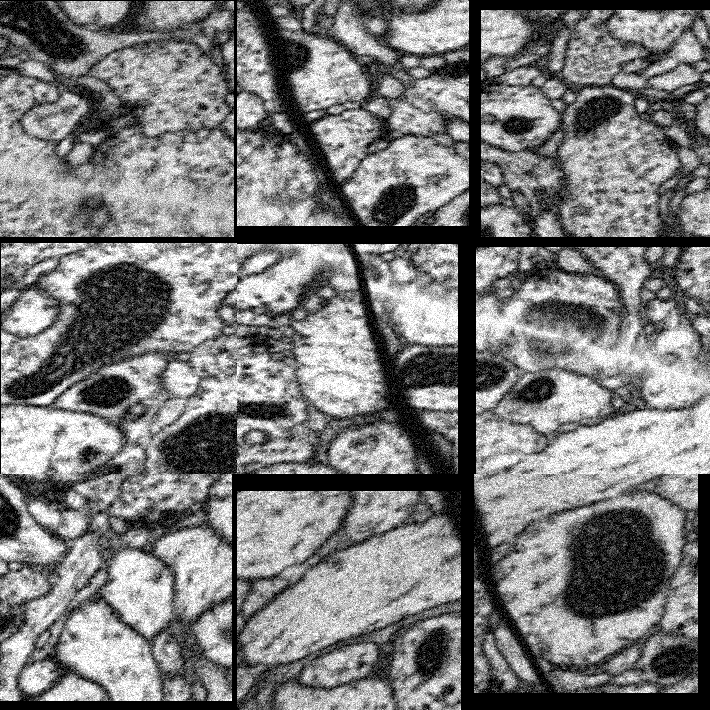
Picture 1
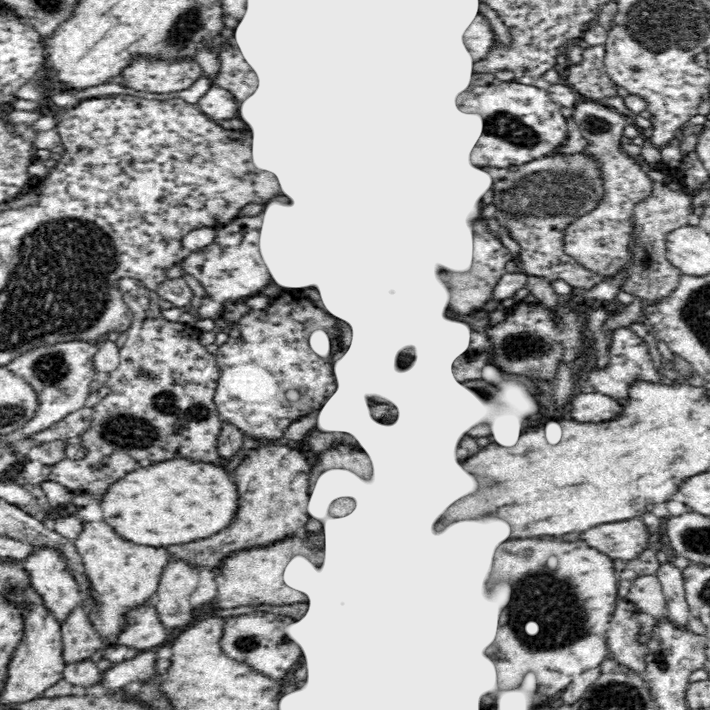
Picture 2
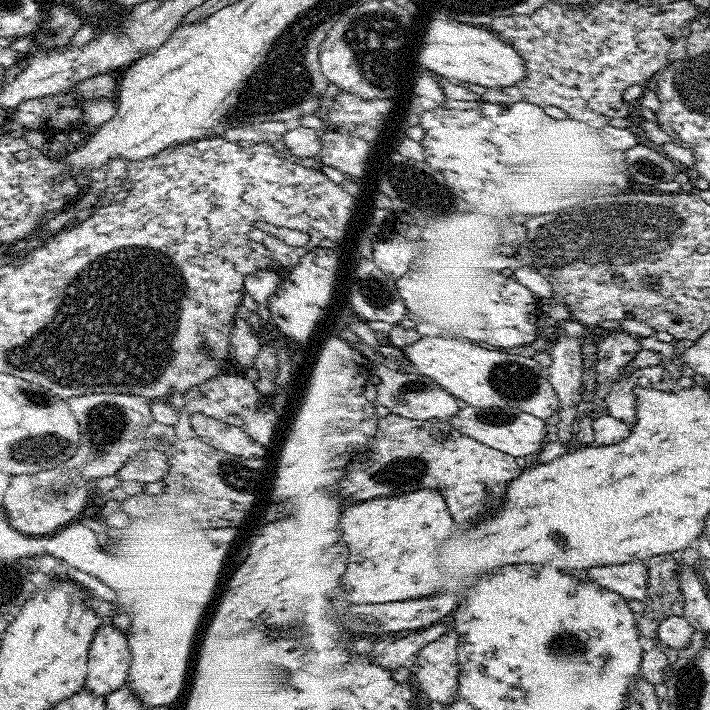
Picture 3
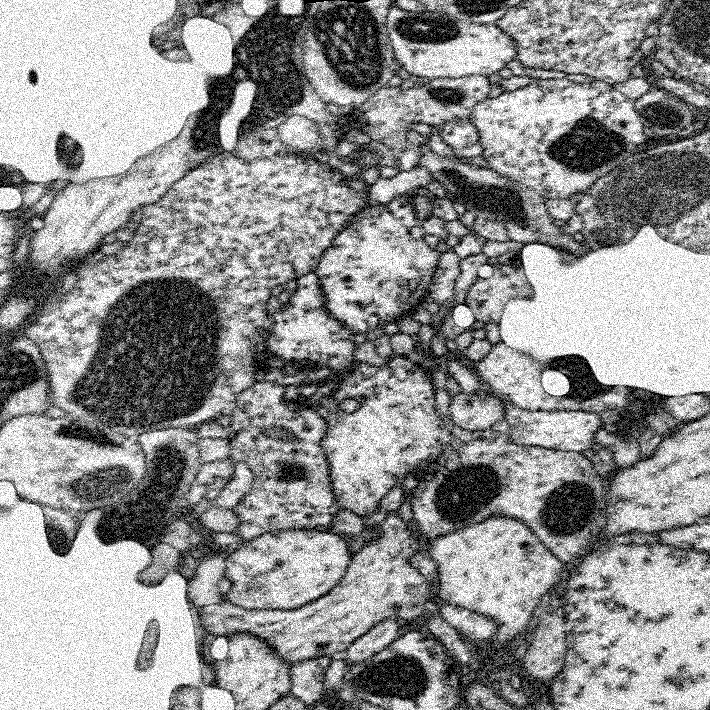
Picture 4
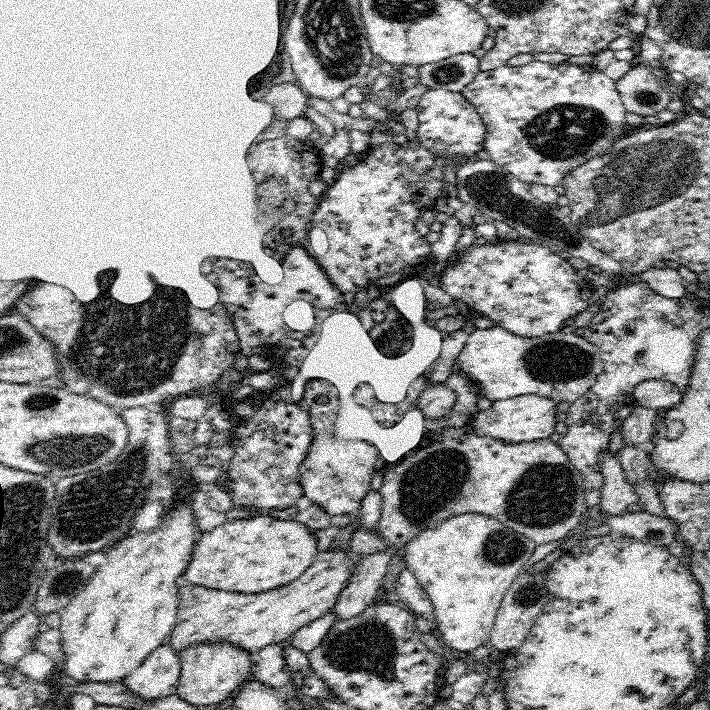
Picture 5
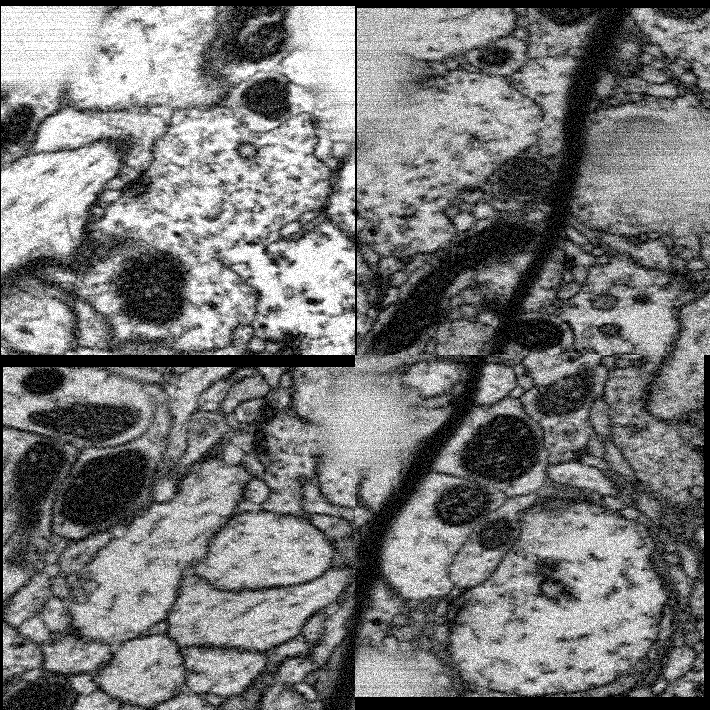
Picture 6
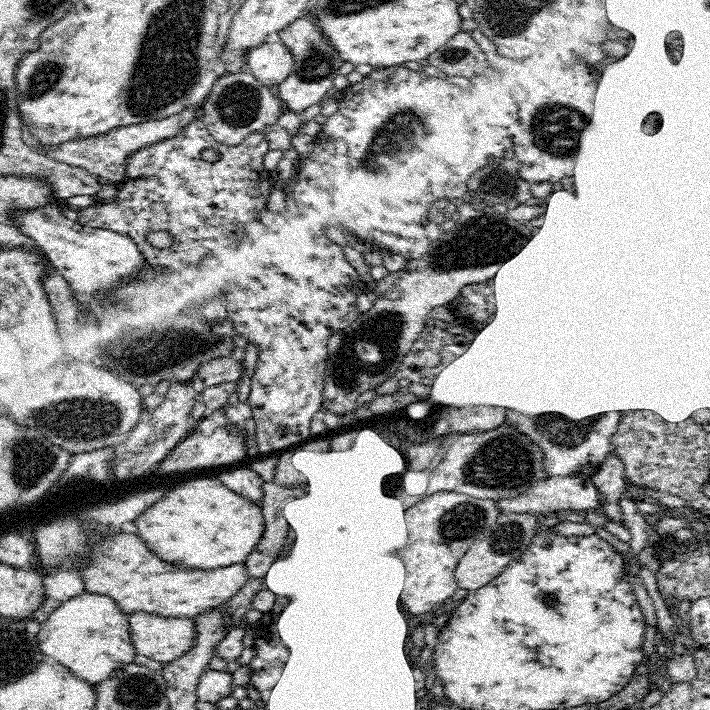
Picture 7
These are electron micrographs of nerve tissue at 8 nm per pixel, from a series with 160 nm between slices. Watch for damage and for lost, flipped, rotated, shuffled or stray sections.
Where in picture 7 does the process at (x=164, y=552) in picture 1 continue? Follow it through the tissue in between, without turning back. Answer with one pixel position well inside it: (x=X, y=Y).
(x=162, y=639)

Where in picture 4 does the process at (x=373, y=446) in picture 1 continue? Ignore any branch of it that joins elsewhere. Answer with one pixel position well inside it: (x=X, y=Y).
(x=381, y=584)

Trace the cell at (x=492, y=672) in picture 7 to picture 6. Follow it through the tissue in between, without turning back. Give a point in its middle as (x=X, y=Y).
(x=509, y=638)

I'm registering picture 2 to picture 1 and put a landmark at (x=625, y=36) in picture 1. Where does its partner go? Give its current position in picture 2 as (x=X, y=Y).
(x=635, y=61)

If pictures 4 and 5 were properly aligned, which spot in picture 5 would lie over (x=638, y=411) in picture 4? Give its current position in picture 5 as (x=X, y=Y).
(x=615, y=395)

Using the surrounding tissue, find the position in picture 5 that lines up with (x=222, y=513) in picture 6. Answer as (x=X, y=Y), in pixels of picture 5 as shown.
(x=203, y=532)

